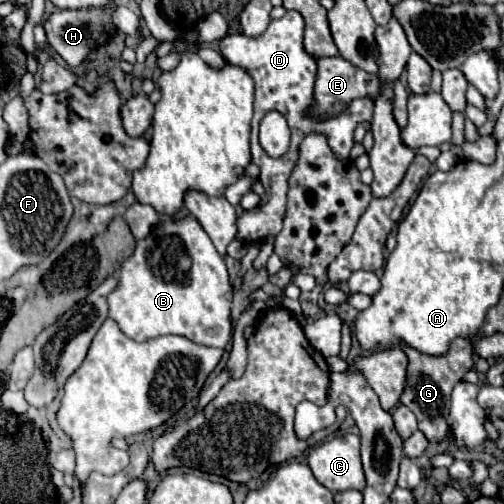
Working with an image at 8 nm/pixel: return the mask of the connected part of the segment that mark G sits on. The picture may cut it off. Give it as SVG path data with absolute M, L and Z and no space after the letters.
M457 338L445 356L427 356L405 344L401 344L401 348L409 358L407 388L401 396L401 404L405 404L417 416L419 430L425 434L429 444L437 446L443 440L451 438L451 428L447 426L447 414L449 414L449 406L451 406L449 396L451 396L451 390L455 388L455 384L459 384L463 380L463 374L473 368L471 340Z

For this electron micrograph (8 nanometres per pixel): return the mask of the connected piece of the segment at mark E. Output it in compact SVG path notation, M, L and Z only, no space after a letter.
M319 58L317 60L317 78L315 78L315 104L307 108L307 114L315 120L327 120L343 114L355 98L375 98L377 96L377 76L367 74L361 68L351 66L345 58Z

